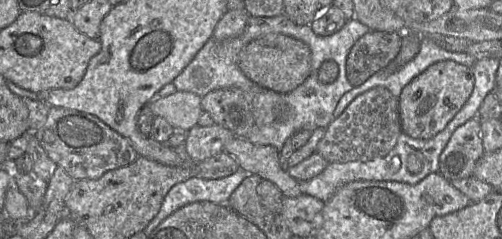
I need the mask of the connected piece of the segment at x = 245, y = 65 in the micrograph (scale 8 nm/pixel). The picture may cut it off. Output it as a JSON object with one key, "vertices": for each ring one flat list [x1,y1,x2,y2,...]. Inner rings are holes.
{"vertices":[[267,34,249,42,238,54,237,65,243,74,265,89,288,93,301,85,311,73,308,45,283,34]]}

